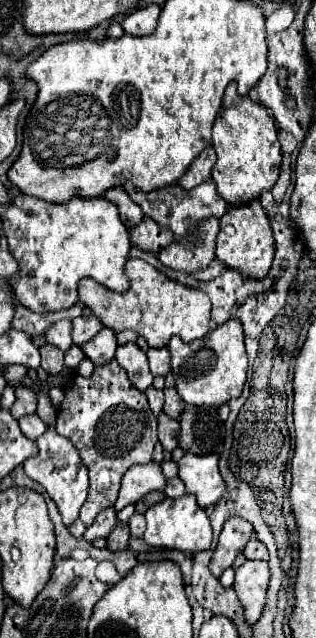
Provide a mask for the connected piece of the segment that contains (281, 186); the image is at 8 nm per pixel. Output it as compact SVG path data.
M283 154L283 162L281 162L279 178L277 178L277 182L275 182L273 190L271 190L271 194L273 194L275 202L281 202L283 194L285 194L285 190L287 190L289 182L291 182L291 168L289 168L289 164L291 164L291 154Z

